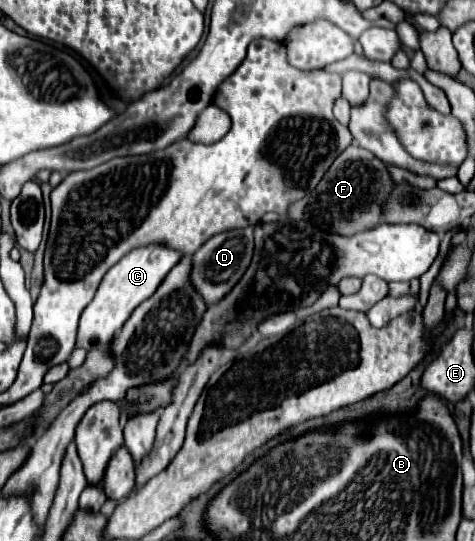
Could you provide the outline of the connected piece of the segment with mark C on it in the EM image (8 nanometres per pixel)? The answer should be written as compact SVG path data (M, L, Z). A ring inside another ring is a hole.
M143 245L143 247L129 251L119 263L115 263L105 273L93 301L81 313L77 347L93 349L93 347L103 347L103 345L111 343L111 339L123 327L123 323L129 319L133 309L157 291L161 281L181 261L181 257L183 257L181 251L175 251L167 245Z

